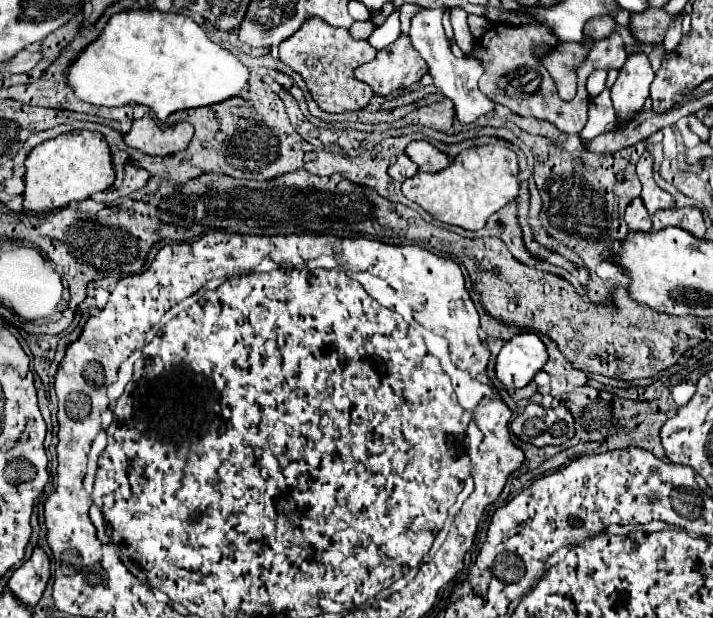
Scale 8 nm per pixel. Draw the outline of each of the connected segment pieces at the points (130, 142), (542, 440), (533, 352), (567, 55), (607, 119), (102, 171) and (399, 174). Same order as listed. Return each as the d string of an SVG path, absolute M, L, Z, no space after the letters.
M144 115L132 123L132 129L124 135L124 141L128 147L138 149L146 155L166 157L184 151L192 139L192 133L194 129L186 121L176 123L174 127L164 127L150 115Z
M536 403L526 405L526 409L512 421L512 433L534 447L562 445L574 437L574 419L566 407L544 409Z
M530 331L520 333L500 349L494 367L496 379L506 391L526 387L546 361L548 353L540 337Z
M560 43L556 51L544 55L540 61L556 81L562 99L572 99L576 93L576 67L586 59L586 51L580 43Z
M605 88L600 95L590 101L588 107L588 123L580 131L582 141L592 141L596 135L608 131L614 123L614 108L610 97L610 89Z
M70 131L36 145L26 159L24 201L28 213L50 213L72 201L84 201L114 183L114 165L106 139L94 131Z
M404 153L396 159L396 163L394 165L390 165L388 167L388 175L394 179L394 181L406 181L408 177L412 177L412 175L416 175L418 173L418 167L412 163L412 161L408 161L408 157L404 157Z

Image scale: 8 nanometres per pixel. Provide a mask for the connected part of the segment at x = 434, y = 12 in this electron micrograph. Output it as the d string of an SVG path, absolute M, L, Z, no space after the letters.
M424 9L424 11L420 11L418 15L412 17L408 35L412 39L412 45L418 49L418 53L422 55L422 59L430 67L434 87L438 87L440 93L454 103L456 121L466 125L466 123L472 123L478 117L494 111L496 105L488 97L484 97L480 93L480 89L478 89L478 79L484 73L482 63L476 59L456 59L452 55L450 43L448 43L446 35L444 35L444 29L442 29L442 13L444 13L444 9Z

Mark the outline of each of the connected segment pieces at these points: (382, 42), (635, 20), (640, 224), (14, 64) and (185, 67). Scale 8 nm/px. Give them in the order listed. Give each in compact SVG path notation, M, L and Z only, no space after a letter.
M394 11L386 23L376 28L368 38L368 42L377 50L383 49L394 42L400 35L400 21L398 21L398 11Z
M648 9L646 13L632 13L630 15L630 31L636 41L646 45L662 43L668 23L674 15L668 15L664 9Z
M640 197L628 205L624 219L630 231L652 231L652 217L646 213Z
M24 49L20 51L14 59L10 59L8 63L4 63L4 69L10 73L26 73L30 71L38 61L42 59L42 51L40 49Z
M158 9L122 11L112 15L102 35L90 43L66 71L68 85L78 99L104 107L122 107L128 103L146 105L156 113L160 123L164 123L168 115L182 109L214 105L238 95L248 97L248 77L248 67L244 67L230 51L212 43L190 17L180 13L160 13Z

